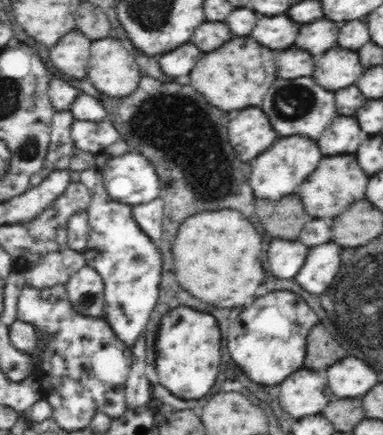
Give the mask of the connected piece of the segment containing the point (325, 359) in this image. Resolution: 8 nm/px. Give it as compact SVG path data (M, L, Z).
M317 325L311 329L307 337L305 367L327 369L335 361L341 361L343 357L345 357L345 349L329 335L329 331L323 325Z

